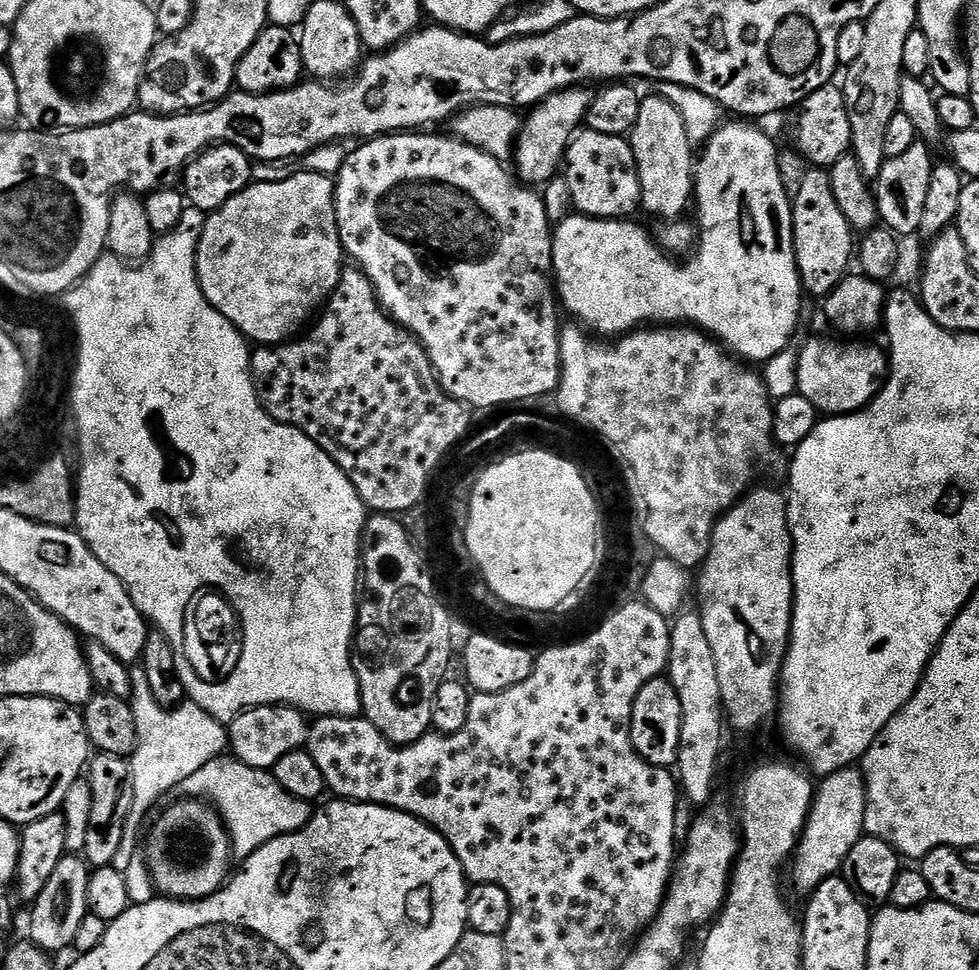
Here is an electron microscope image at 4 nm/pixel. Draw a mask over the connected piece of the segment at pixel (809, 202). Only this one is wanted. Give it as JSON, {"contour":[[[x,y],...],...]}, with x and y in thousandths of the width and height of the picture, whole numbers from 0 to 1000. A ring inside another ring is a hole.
{"contour":[[[826,172],[825,178],[811,194],[809,202],[809,240],[813,276],[817,279],[817,295],[822,302],[845,307],[867,284],[866,271],[872,268],[872,236],[864,221],[856,216],[852,204],[852,192],[848,192],[848,180],[843,174]]]}

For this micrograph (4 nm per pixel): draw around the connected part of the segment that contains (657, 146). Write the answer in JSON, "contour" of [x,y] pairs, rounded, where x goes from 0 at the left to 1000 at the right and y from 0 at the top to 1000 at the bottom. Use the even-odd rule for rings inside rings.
{"contour":[[[659,98],[655,102],[652,126],[646,131],[644,147],[654,185],[657,218],[671,223],[674,229],[696,226],[709,206],[709,151],[705,142],[701,142],[701,126],[697,126],[697,118],[693,118],[681,98]]]}

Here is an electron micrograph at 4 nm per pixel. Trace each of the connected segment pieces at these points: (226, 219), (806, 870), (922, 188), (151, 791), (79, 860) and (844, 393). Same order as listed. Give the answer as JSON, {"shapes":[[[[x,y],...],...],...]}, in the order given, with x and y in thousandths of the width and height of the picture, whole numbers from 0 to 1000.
{"shapes":[[[[303,175],[299,181],[298,178],[291,180],[290,185],[284,188],[268,188],[267,190],[258,188],[254,190],[252,194],[239,200],[239,204],[235,204],[235,208],[231,208],[222,219],[216,220],[209,226],[208,240],[203,249],[200,251],[200,281],[210,311],[215,311],[215,315],[219,315],[219,320],[223,320],[223,324],[231,327],[249,345],[250,351],[261,357],[281,357],[297,352],[320,329],[319,321],[322,318],[324,320],[330,319],[334,314],[339,300],[345,295],[347,282],[352,275],[353,261],[347,248],[345,229],[343,228],[343,192],[340,182],[330,181],[327,177]]],[[[877,791],[856,794],[852,798],[841,801],[832,809],[829,834],[807,891],[809,907],[821,919],[821,922],[829,921],[841,907],[855,902],[861,896],[864,880],[868,880],[872,868],[876,868],[885,861],[884,843],[885,810],[883,797]]],[[[938,146],[930,155],[904,164],[901,175],[893,187],[895,218],[902,234],[916,244],[936,243],[942,229],[942,215],[946,213],[946,200],[950,197],[950,179],[954,172],[952,157],[947,147]]],[[[146,691],[135,693],[135,716],[133,725],[137,732],[137,744],[141,748],[141,769],[133,780],[135,805],[137,806],[137,831],[133,833],[131,844],[134,855],[143,854],[151,836],[166,823],[171,816],[179,814],[183,808],[200,800],[216,784],[224,781],[234,770],[233,751],[220,742],[201,726],[189,724],[179,730],[168,730],[157,720],[153,703]]],[[[66,880],[63,889],[59,889],[51,909],[43,918],[43,922],[32,933],[33,962],[31,968],[40,977],[46,977],[50,984],[58,984],[64,977],[73,978],[78,971],[80,955],[92,943],[90,939],[90,919],[95,896],[89,886],[82,880]]],[[[854,349],[858,351],[825,351],[813,368],[813,398],[816,407],[826,412],[835,426],[842,425],[838,427],[865,427],[887,420],[903,399],[909,382],[909,371],[902,358],[899,360],[891,355],[878,355],[883,353]]]]}

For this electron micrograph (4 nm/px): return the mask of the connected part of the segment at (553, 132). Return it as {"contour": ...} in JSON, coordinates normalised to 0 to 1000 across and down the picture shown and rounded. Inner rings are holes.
{"contour":[[[597,89],[579,91],[577,95],[561,99],[559,103],[546,108],[538,116],[527,145],[525,158],[526,180],[536,191],[556,192],[570,181],[578,165],[580,149],[584,147],[590,133],[598,127],[605,108],[606,96],[601,94],[602,92]],[[591,128],[593,129],[591,130]]]}

